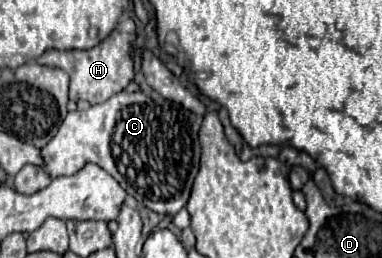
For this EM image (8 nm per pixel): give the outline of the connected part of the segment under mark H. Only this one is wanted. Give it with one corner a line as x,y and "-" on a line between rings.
122,18
116,28
94,48
90,50
46,50
38,64
58,66
70,74
70,100
88,100
90,104
106,102
110,96
122,92
134,80
134,66
130,58
130,44
134,40
134,22
130,18

